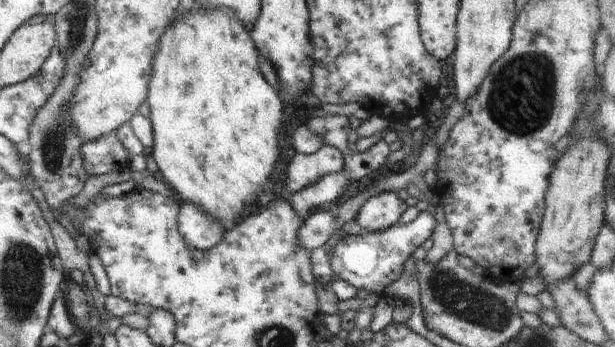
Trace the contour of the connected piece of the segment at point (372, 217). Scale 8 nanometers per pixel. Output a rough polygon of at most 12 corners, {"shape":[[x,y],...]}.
{"shape":[[397,192],[370,196],[355,220],[368,232],[398,223],[407,205]]}

